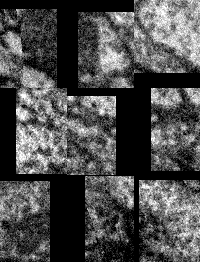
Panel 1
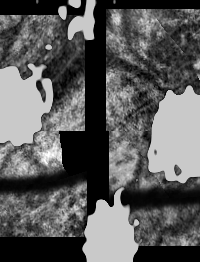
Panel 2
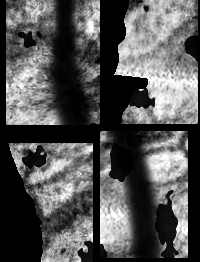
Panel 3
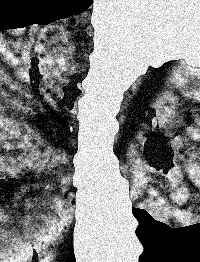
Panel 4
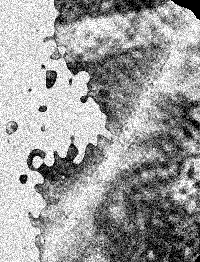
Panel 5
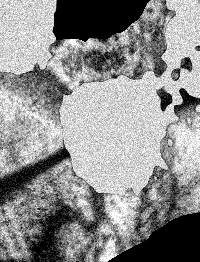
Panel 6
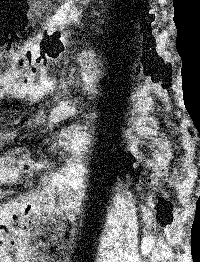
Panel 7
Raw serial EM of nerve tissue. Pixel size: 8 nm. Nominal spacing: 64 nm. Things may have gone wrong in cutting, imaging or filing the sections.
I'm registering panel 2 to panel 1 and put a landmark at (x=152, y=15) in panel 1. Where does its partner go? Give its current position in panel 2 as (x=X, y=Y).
(x=124, y=152)

